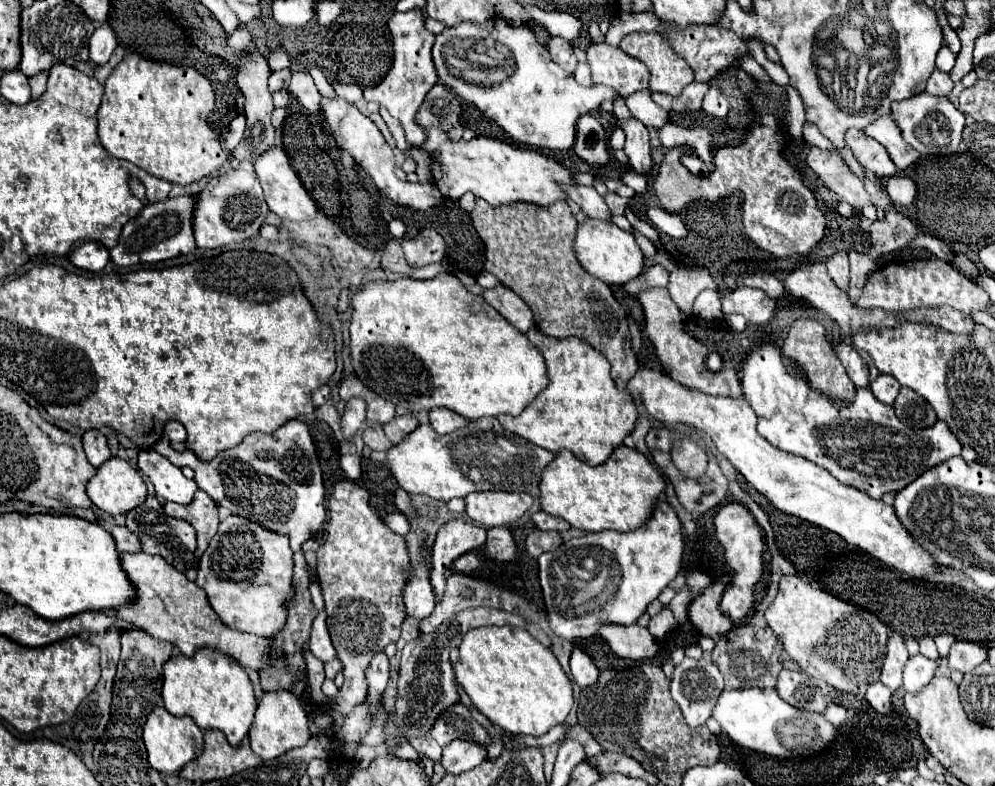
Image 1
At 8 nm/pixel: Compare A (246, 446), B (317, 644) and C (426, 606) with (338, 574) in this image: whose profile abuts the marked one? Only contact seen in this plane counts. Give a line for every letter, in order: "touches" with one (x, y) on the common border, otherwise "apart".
A: touches (326, 509)
B: touches (329, 634)
C: touches (403, 589)

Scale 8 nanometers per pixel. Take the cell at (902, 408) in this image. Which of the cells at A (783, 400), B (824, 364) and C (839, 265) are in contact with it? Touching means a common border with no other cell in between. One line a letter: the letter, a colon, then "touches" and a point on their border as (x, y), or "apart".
A: touches (907, 425)
B: apart
C: apart

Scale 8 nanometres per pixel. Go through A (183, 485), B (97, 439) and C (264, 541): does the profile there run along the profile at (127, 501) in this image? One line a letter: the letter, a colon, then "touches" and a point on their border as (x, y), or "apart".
A: touches (138, 469)
B: touches (103, 462)
C: apart

